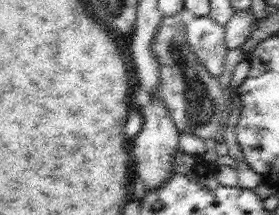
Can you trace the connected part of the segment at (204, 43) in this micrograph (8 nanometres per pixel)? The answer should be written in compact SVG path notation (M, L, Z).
M196 16L186 26L186 42L204 64L204 68L218 78L222 74L222 64L226 58L224 28L208 16Z

